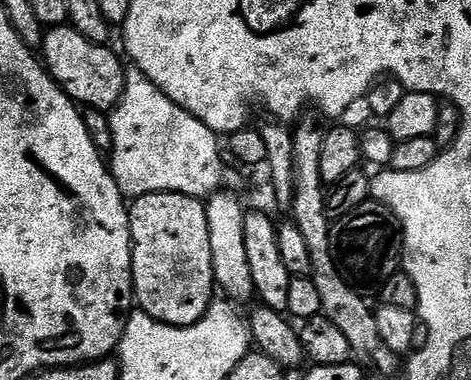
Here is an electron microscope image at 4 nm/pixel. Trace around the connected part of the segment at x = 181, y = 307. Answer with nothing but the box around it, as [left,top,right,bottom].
[128,192,217,328]

